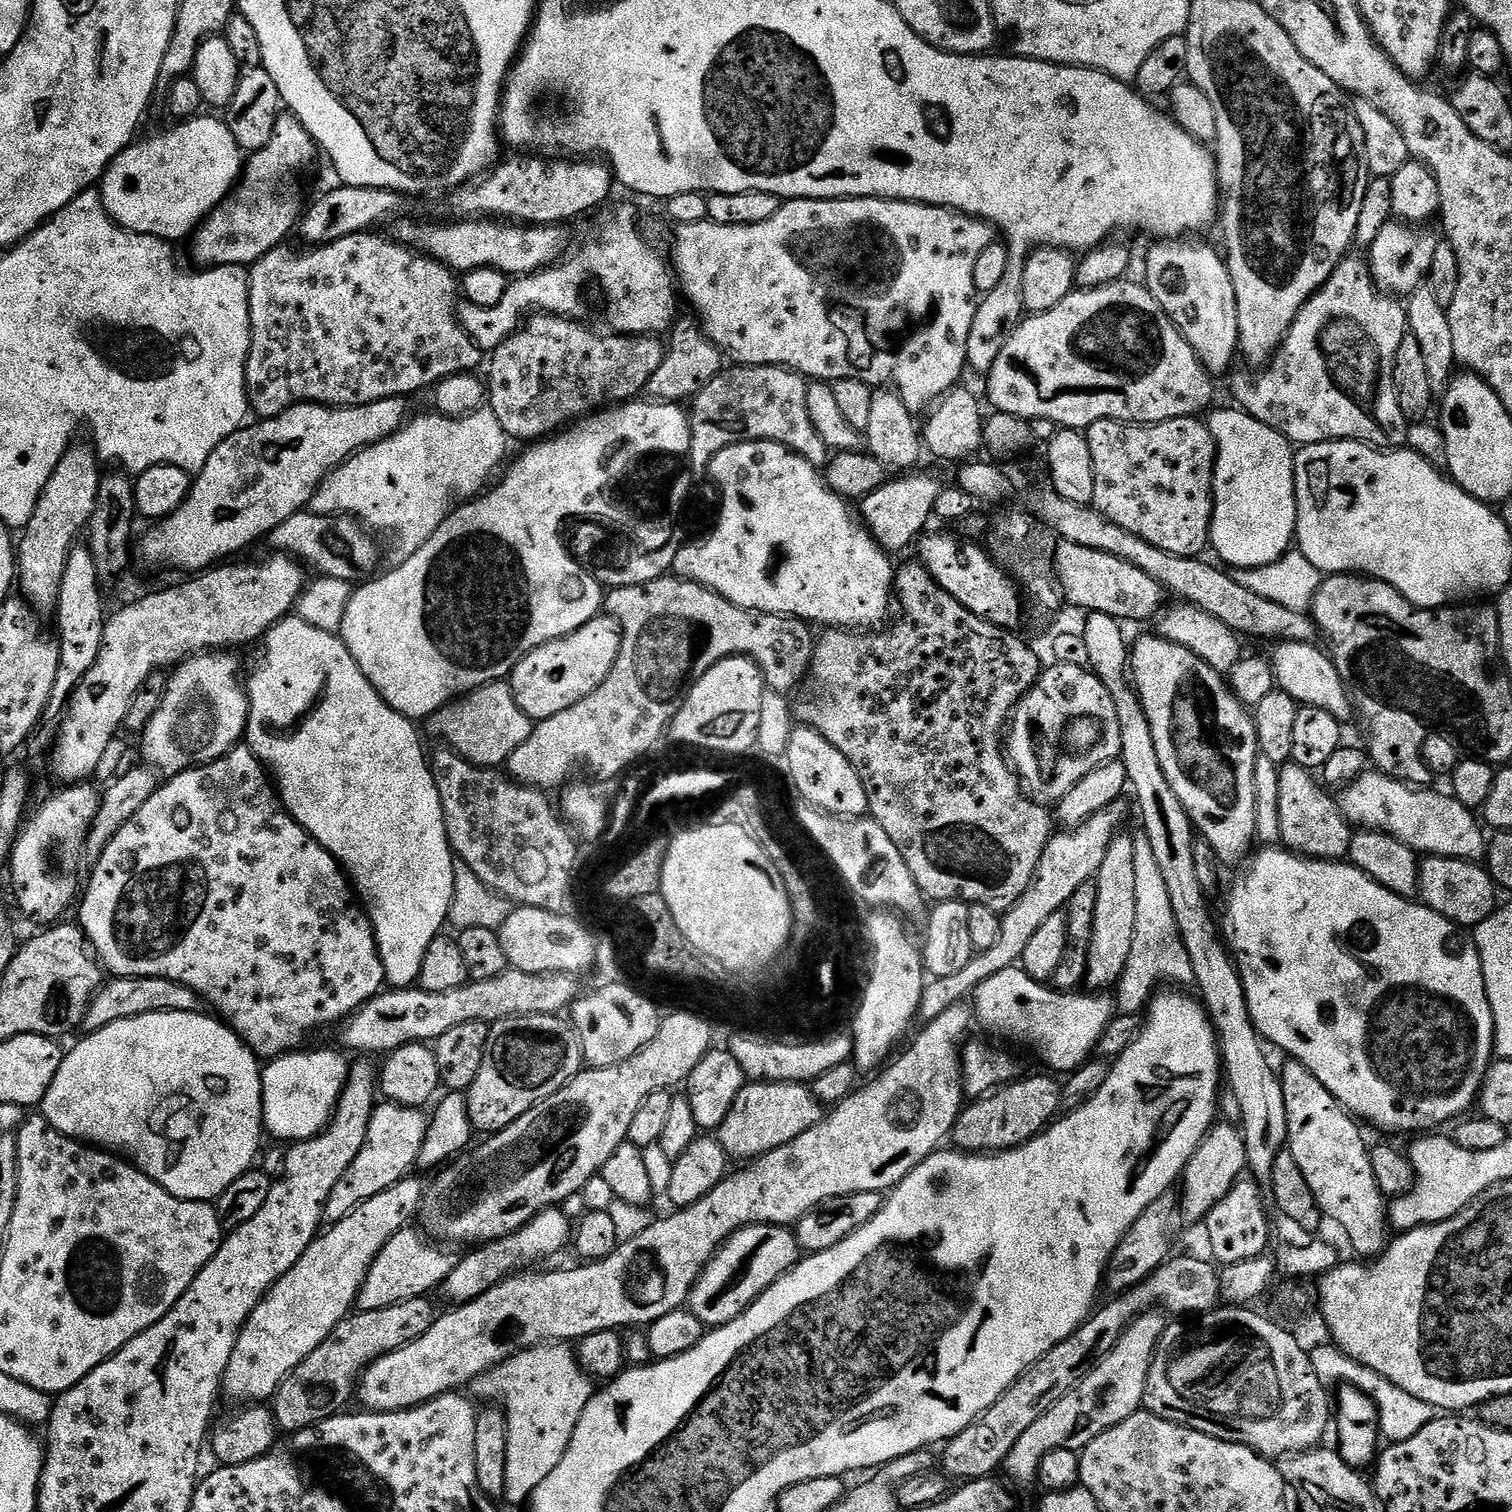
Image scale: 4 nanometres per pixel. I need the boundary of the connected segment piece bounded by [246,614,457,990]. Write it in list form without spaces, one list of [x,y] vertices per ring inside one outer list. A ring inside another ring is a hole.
[[[292,614],[287,618],[280,621],[276,627],[270,629],[267,636],[262,641],[262,647],[264,649],[260,652],[260,657],[256,660],[256,669],[252,673],[247,673],[246,676],[246,691],[248,694],[248,730],[246,733],[247,747],[252,749],[252,753],[260,759],[260,763],[264,765],[265,769],[270,773],[271,779],[274,781],[274,787],[280,797],[282,803],[284,803],[284,809],[287,810],[296,821],[308,831],[316,841],[319,842],[330,853],[330,855],[340,863],[341,868],[344,869],[363,909],[368,913],[368,921],[372,924],[372,929],[376,935],[376,945],[378,946],[378,954],[382,958],[382,966],[384,967],[384,982],[389,989],[395,990],[397,988],[411,988],[419,981],[420,971],[422,970],[422,961],[426,959],[426,950],[430,947],[430,942],[434,942],[434,938],[441,935],[445,931],[448,924],[448,911],[452,905],[452,899],[454,898],[454,870],[456,869],[457,861],[454,859],[454,853],[450,842],[448,841],[448,835],[446,834],[446,822],[444,821],[444,815],[442,814],[442,798],[438,798],[438,786],[434,782],[434,774],[432,773],[432,765],[429,757],[424,756],[424,748],[420,745],[420,736],[416,733],[417,725],[408,717],[398,714],[398,710],[394,710],[387,704],[383,698],[374,690],[374,686],[366,678],[366,674],[362,674],[362,670],[358,670],[358,662],[354,662],[354,658],[350,654],[350,650],[346,650],[343,640],[339,635],[334,632],[327,632],[326,630],[314,630],[314,626],[310,626],[306,622],[302,622],[300,617]]]

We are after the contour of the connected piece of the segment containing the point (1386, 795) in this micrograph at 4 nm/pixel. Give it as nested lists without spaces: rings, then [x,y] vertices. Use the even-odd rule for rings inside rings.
[[[1365,770],[1355,780],[1347,781],[1343,789],[1345,792],[1339,794],[1340,813],[1357,829],[1385,832],[1425,857],[1445,856],[1455,860],[1483,861],[1486,835],[1484,836],[1485,829],[1477,813],[1462,806],[1462,802],[1458,802],[1455,796],[1443,796],[1442,793],[1431,792],[1430,789],[1428,786],[1419,788],[1404,784],[1382,772]]]

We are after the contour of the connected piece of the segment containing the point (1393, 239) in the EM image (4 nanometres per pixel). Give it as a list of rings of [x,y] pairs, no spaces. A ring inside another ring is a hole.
[[[1407,222],[1384,224],[1376,232],[1368,248],[1366,263],[1372,274],[1372,282],[1385,294],[1396,298],[1411,296],[1415,288],[1421,287],[1428,279],[1428,271],[1434,262],[1434,250],[1438,237],[1428,226],[1413,226]]]

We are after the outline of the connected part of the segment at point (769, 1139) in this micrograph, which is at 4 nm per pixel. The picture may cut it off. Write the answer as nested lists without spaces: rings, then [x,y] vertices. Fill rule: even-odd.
[[[748,1082],[738,1094],[738,1098],[734,1098],[734,1106],[730,1106],[730,1114],[726,1114],[726,1118],[720,1123],[718,1139],[722,1150],[726,1150],[726,1154],[733,1161],[751,1162],[758,1159],[759,1156],[765,1156],[768,1152],[786,1146],[786,1142],[798,1138],[798,1134],[806,1134],[806,1130],[810,1130],[814,1125],[820,1123],[821,1119],[822,1105],[808,1084],[757,1084]]]

